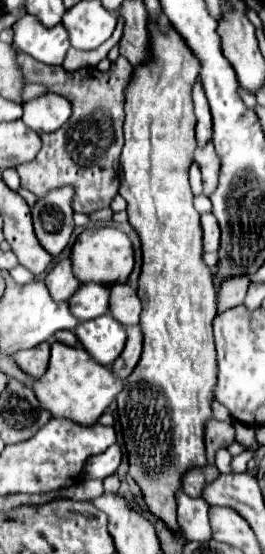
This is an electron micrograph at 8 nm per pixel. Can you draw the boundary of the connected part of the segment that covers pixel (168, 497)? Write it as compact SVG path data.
M148 18L150 24L150 64L138 64L138 68L134 70L134 76L130 78L130 84L126 86L126 122L124 122L124 138L126 144L122 148L122 156L120 156L120 196L128 202L128 222L132 224L132 228L138 232L140 242L142 242L142 272L138 278L138 296L142 300L142 316L140 316L140 328L142 328L142 356L138 366L134 368L134 372L126 378L124 390L118 394L118 416L120 416L120 424L122 424L122 432L124 432L124 444L128 450L128 458L130 458L130 476L138 482L140 490L146 496L146 506L148 510L158 516L160 520L164 520L168 524L168 528L178 530L178 522L176 522L176 500L174 494L180 490L180 482L182 482L182 474L192 468L192 466L204 466L206 464L206 452L204 452L204 424L208 418L212 418L212 388L216 384L216 350L214 350L214 334L212 334L212 320L216 316L216 290L212 284L212 272L206 266L204 258L202 258L202 226L200 226L200 214L194 208L194 196L190 190L190 182L188 182L188 170L194 162L194 150L196 150L196 138L194 138L194 124L196 124L196 116L194 116L194 104L192 104L192 84L198 78L198 58L190 52L190 48L186 48L182 36L178 36L178 32L174 30L174 26L170 26L168 30L160 30L160 26Z

